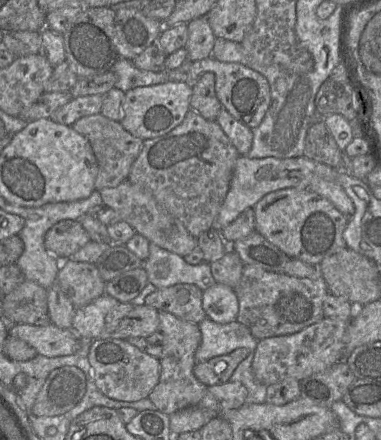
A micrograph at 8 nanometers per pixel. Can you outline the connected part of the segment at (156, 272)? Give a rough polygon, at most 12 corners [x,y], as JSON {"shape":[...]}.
{"shape":[[152,242],[143,268],[157,289],[216,283],[210,263],[191,265]]}

